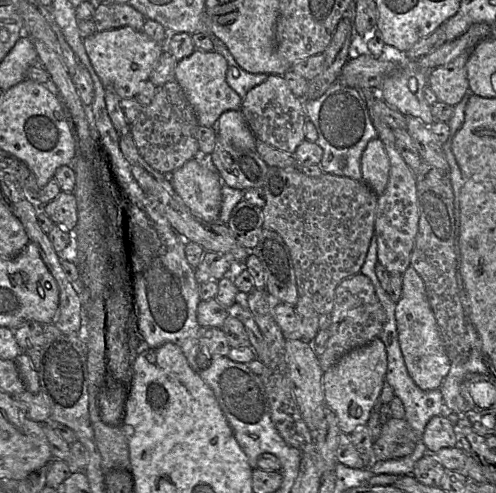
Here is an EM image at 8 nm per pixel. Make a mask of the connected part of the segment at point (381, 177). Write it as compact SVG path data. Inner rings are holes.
M379 138L368 142L361 157L362 181L380 196L386 189L390 174L390 161Z

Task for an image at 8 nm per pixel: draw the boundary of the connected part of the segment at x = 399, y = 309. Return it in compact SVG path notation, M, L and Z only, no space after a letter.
M412 266L402 274L402 291L396 304L395 319L399 344L409 375L422 390L439 389L450 370L451 362L445 351L424 282Z

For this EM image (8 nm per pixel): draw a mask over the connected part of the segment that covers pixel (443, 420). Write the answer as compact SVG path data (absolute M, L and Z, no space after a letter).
M432 417L422 435L427 451L436 453L442 448L458 446L458 428L447 417Z

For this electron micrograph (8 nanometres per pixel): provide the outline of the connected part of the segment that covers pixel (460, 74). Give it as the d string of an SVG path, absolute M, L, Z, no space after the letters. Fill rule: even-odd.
M464 53L448 64L429 71L428 86L438 102L456 106L469 89L466 64L470 53Z

